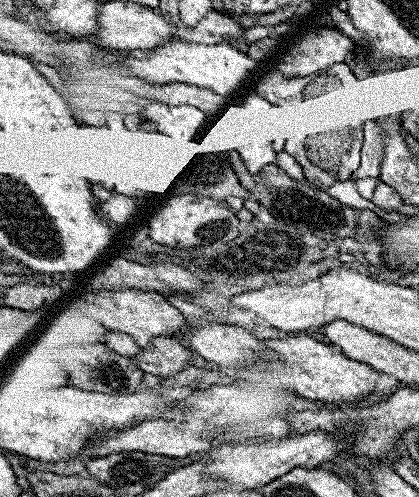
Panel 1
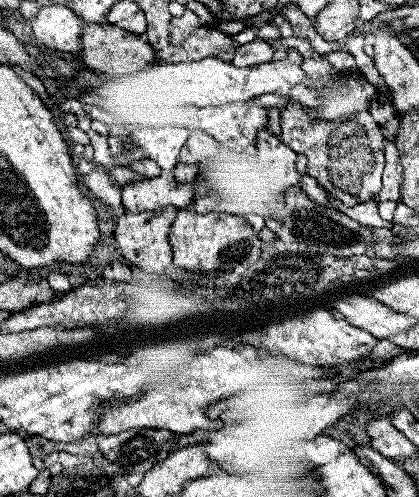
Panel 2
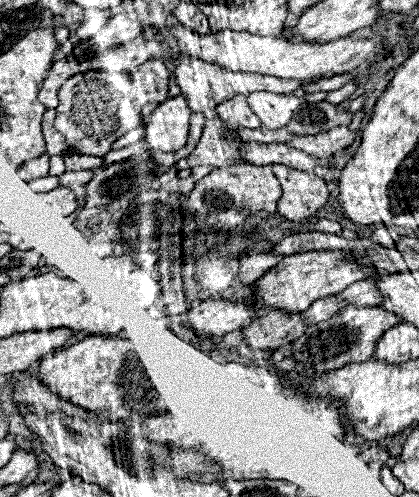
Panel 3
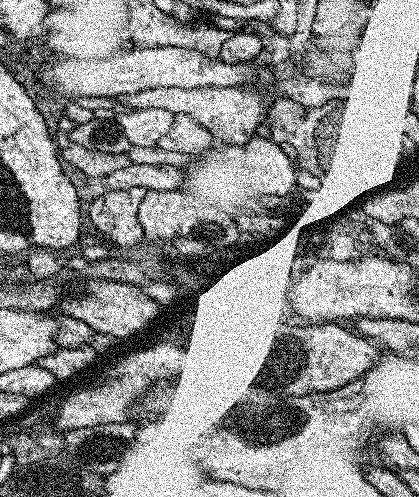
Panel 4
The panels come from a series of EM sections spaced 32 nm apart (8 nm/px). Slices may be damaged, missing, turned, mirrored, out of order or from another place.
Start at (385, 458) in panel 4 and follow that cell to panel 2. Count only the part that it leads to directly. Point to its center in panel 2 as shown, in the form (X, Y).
(384, 437)

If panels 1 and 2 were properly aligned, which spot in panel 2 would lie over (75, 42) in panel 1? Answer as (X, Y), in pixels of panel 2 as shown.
(61, 56)

